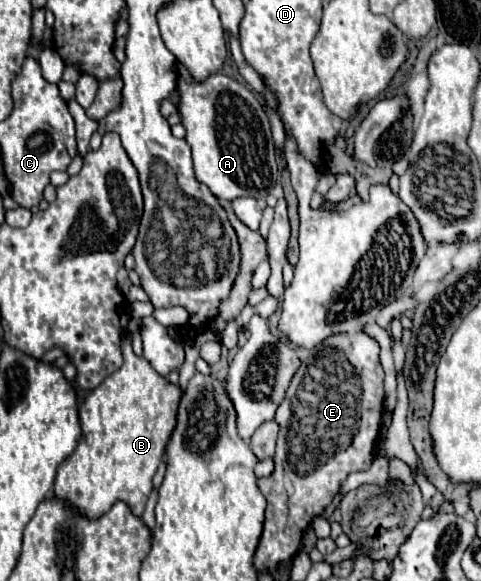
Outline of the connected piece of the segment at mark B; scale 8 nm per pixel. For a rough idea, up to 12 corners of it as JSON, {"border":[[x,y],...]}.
{"border":[[121,342],[55,496],[141,516],[181,388]]}

